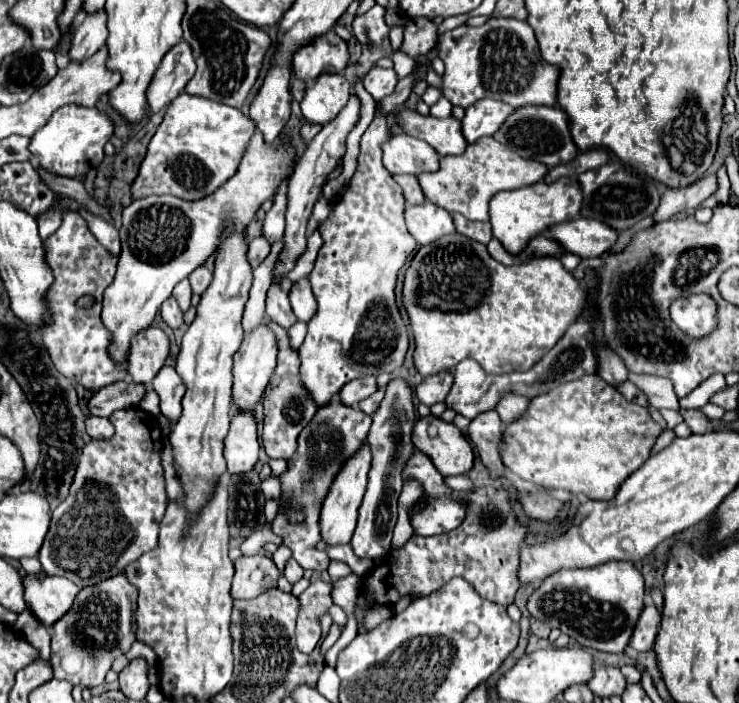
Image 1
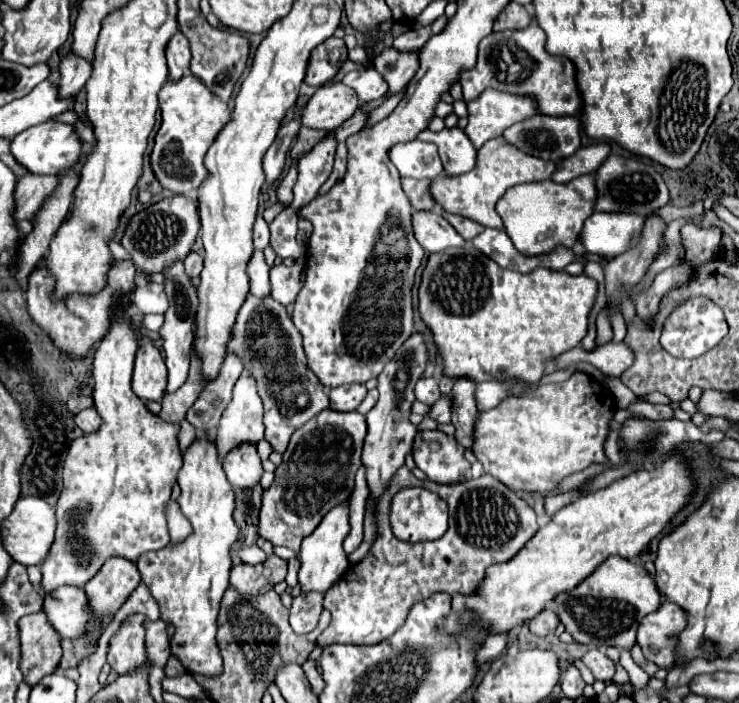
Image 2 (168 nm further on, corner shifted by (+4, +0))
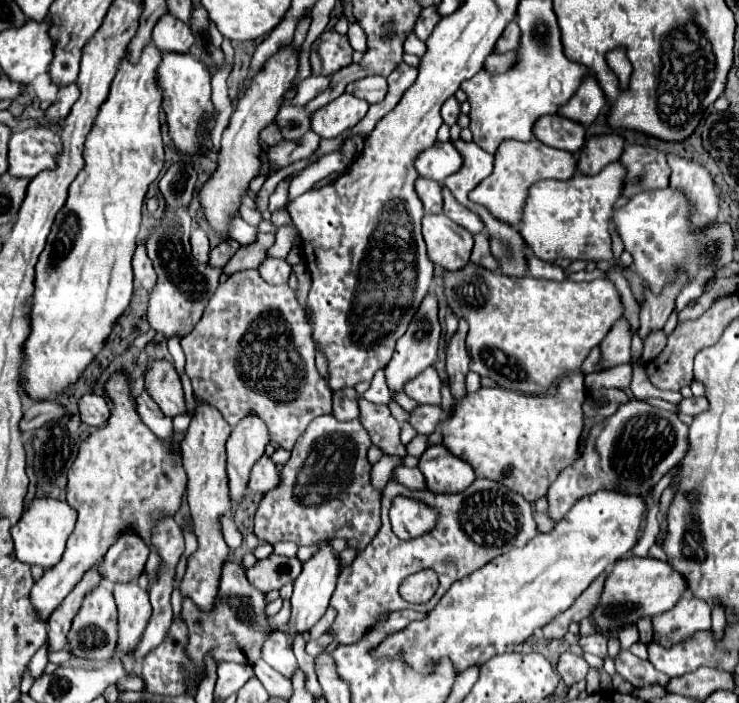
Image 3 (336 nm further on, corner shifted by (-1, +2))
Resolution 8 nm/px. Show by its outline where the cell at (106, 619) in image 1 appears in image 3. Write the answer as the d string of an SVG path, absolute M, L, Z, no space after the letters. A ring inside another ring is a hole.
M125 529L125 533L109 547L97 569L103 579L109 579L113 583L137 581L141 571L145 569L147 557L149 545L145 545L133 529Z

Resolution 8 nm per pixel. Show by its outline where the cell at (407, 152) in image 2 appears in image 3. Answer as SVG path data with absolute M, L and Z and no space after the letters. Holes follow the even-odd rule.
M437 141L433 147L425 149L415 159L415 163L417 163L417 171L419 171L421 177L443 183L445 177L449 177L457 169L461 169L463 157L457 153L457 149L453 147L451 141L447 141L447 143Z

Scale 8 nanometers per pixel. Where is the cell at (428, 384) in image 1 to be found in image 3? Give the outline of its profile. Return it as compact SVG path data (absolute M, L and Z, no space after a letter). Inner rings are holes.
M433 365L413 377L413 381L409 381L403 391L417 403L441 405L441 379Z

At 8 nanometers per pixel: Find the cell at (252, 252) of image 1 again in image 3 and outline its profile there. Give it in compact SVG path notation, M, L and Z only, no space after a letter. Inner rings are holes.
M245 195L243 199L241 199L241 209L239 209L239 213L241 213L241 217L249 223L249 225L259 225L261 223L261 213L255 209L255 201L251 199L251 195Z

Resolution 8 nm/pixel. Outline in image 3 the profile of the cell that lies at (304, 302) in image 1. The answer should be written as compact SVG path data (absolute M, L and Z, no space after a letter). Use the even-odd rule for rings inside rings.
M267 257L259 265L259 275L269 283L269 285L285 285L289 275L291 275L291 265L285 259L275 259Z

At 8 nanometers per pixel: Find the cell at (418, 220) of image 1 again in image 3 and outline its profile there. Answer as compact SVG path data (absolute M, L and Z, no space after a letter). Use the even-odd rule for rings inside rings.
M445 215L423 217L423 239L427 243L429 259L447 269L463 269L469 263L473 249L473 235L461 225L449 221Z

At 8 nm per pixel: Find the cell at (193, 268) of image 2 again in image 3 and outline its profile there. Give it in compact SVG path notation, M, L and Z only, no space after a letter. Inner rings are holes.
M201 229L191 231L191 247L193 247L193 257L201 263L209 261L209 239Z

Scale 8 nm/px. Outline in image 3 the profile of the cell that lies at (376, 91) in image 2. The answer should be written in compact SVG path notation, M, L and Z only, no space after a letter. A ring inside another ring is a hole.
M379 75L365 77L365 79L359 79L355 83L349 83L345 91L359 97L359 99L365 99L369 105L373 105L373 103L379 103L379 101L385 99L387 79L379 77Z

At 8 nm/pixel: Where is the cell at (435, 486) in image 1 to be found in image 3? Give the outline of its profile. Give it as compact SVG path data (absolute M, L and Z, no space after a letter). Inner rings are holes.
M397 497L393 501L389 517L393 523L393 531L401 539L419 537L419 535L427 533L437 521L437 513L431 507L427 507L421 501L401 499L401 497Z

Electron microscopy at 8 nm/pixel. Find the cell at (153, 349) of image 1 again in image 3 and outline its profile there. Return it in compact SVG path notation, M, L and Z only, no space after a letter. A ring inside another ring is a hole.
M163 359L151 363L151 367L145 373L145 387L167 417L187 413L187 403L179 375L169 361Z

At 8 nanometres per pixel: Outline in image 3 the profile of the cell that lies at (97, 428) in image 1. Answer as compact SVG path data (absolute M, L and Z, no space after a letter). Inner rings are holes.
M87 393L79 399L79 413L81 413L81 421L93 427L105 425L105 421L109 419L109 405L107 399L103 395L95 395L95 393Z

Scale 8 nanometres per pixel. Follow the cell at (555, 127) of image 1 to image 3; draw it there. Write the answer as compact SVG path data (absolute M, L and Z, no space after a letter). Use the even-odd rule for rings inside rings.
M545 115L533 125L533 135L555 149L565 149L577 153L585 143L585 129L571 119L559 115Z

